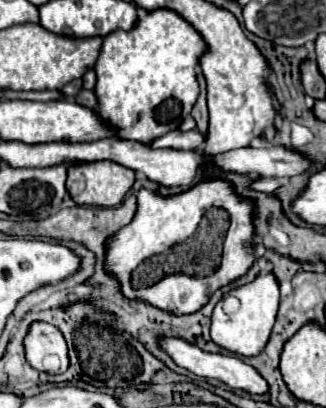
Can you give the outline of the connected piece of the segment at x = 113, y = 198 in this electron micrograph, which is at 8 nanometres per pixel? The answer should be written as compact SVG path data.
M96 160L68 166L66 188L76 204L120 204L134 184L134 172L112 160Z

